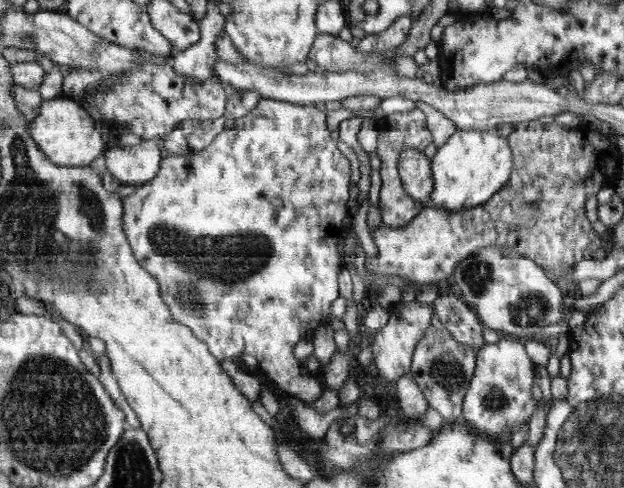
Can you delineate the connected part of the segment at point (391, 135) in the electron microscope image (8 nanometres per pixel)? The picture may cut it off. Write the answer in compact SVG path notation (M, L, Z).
M412 110L410 114L398 114L398 116L390 116L390 118L382 118L378 122L378 146L376 146L376 154L380 158L380 174L382 174L382 190L380 190L380 198L378 198L378 208L384 216L384 224L392 226L392 228L402 228L408 226L412 220L416 220L422 212L424 212L424 204L420 204L418 200L414 200L412 196L408 196L404 180L400 176L400 154L410 146L420 146L420 132L422 128L428 128L428 118L420 112L420 110Z

